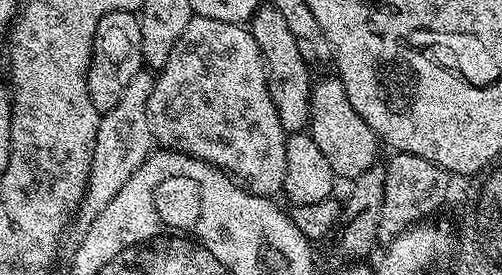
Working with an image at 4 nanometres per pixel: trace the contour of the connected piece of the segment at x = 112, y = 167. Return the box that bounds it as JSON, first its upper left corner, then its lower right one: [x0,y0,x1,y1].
[70,69,154,241]

